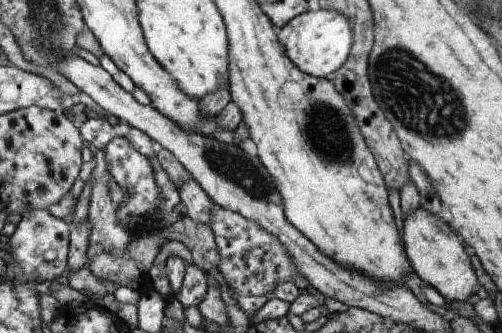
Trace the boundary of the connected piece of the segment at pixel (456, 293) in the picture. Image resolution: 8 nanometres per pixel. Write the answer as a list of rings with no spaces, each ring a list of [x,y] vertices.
[[[420,204],[403,218],[404,249],[414,272],[424,283],[438,290],[446,300],[469,301],[477,292],[479,280],[459,236],[445,218]]]

